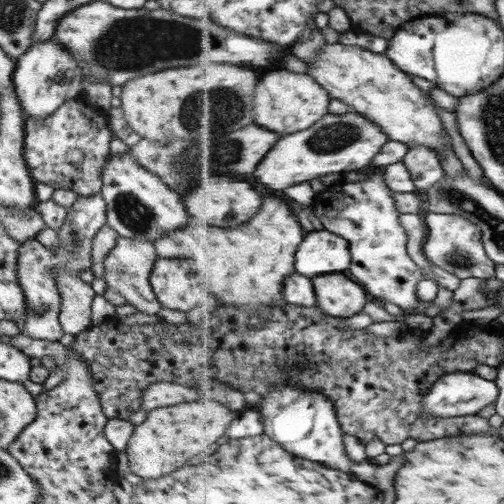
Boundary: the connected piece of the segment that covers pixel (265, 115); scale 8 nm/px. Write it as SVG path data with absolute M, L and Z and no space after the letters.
M275 70L263 74L265 76L260 78L261 84L256 86L255 122L257 124L265 126L271 132L294 134L307 130L330 113L333 98L316 77L289 70Z

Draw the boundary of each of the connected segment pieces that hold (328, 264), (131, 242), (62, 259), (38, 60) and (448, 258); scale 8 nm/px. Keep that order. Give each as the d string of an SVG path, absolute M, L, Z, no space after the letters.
M333 231L307 233L297 252L297 272L313 278L327 272L346 272L352 266L350 242Z
M117 235L113 248L105 255L102 262L102 279L105 281L105 285L118 292L127 303L143 314L156 314L157 310L162 307L155 298L148 281L156 257L151 241Z
M97 193L93 196L78 196L75 203L66 210L63 224L56 230L59 244L56 248L45 248L34 238L20 243L15 265L15 280L21 287L25 299L25 312L15 320L11 320L21 329L21 334L32 339L44 341L58 341L63 336L58 323L60 296L53 281L53 274L57 268L67 268L78 276L79 272L93 268L90 248L95 233L105 225L105 202Z
M39 40L31 44L12 65L12 86L24 118L45 118L82 90L83 80L76 60L54 40Z
M427 212L425 220L427 220L428 237L424 244L424 251L434 266L441 267L462 280L467 278L481 278L483 280L495 278L496 262L489 258L485 250L480 225L475 224L468 217L458 214Z

